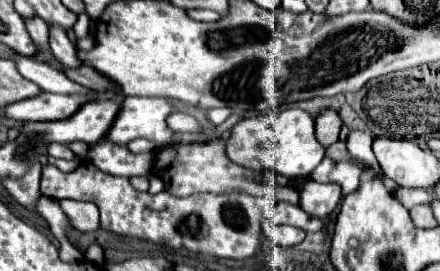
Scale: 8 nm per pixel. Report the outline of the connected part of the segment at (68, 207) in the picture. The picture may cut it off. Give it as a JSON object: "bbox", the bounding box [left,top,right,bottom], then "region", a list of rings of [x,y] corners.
{"bbox":[60,200,100,232],"region":[[[60,200],[62,210],[66,216],[70,216],[72,224],[80,232],[94,232],[100,228],[98,222],[98,208],[92,202],[82,202],[82,200]]]}

